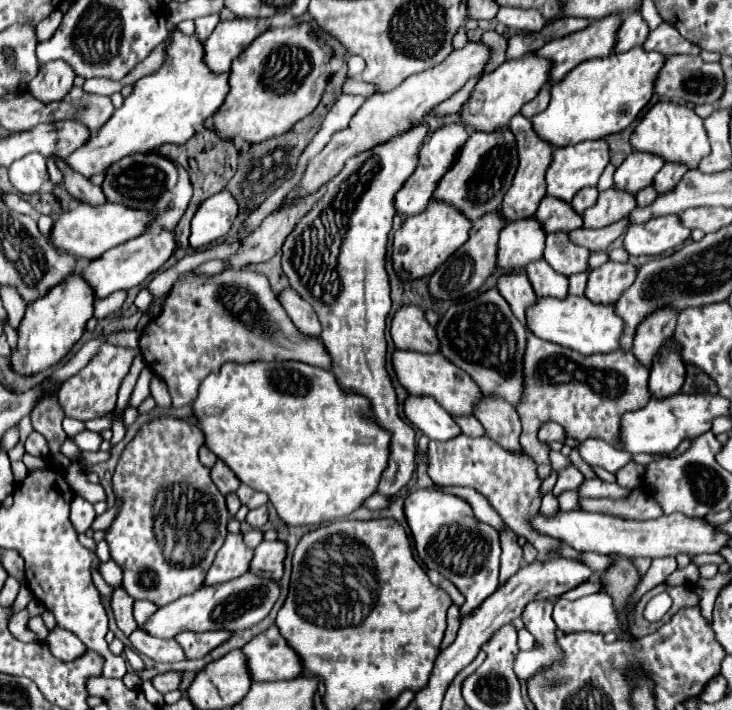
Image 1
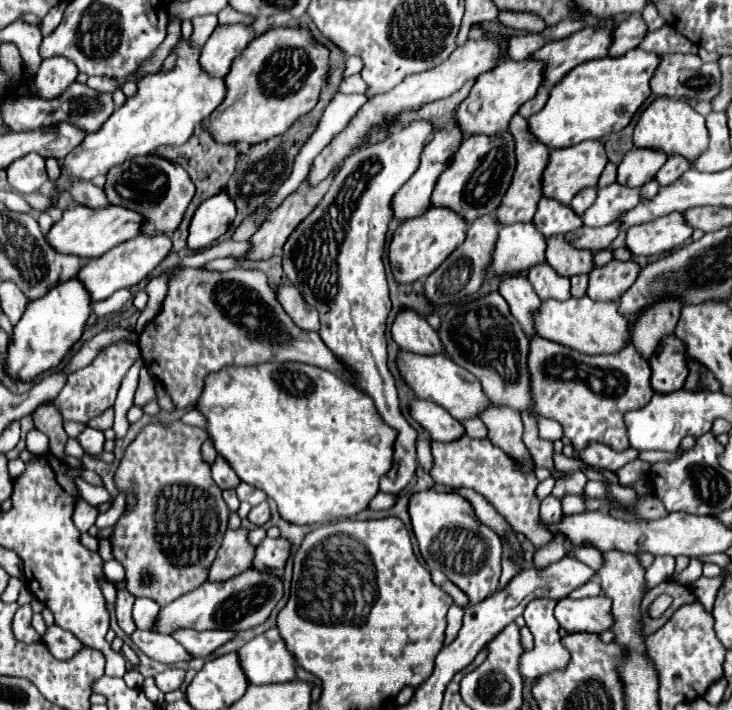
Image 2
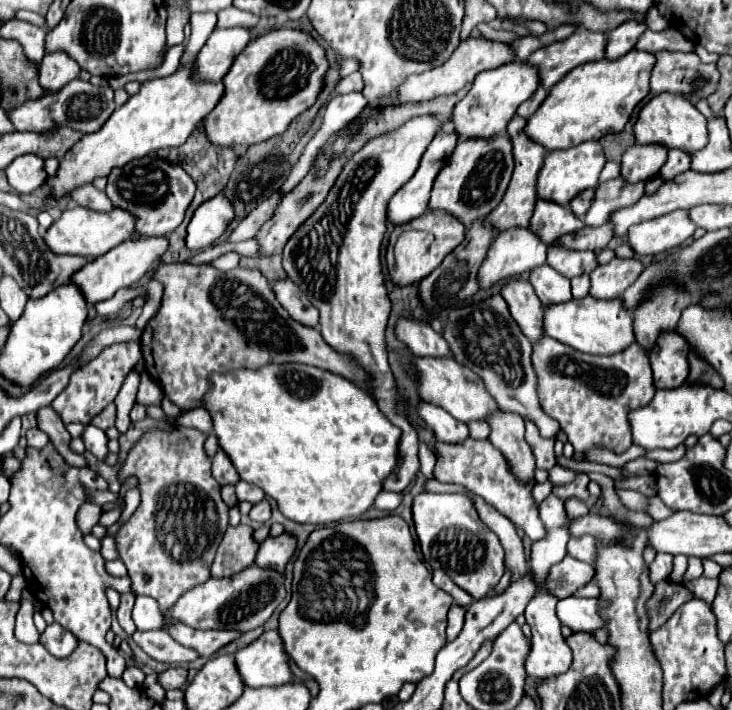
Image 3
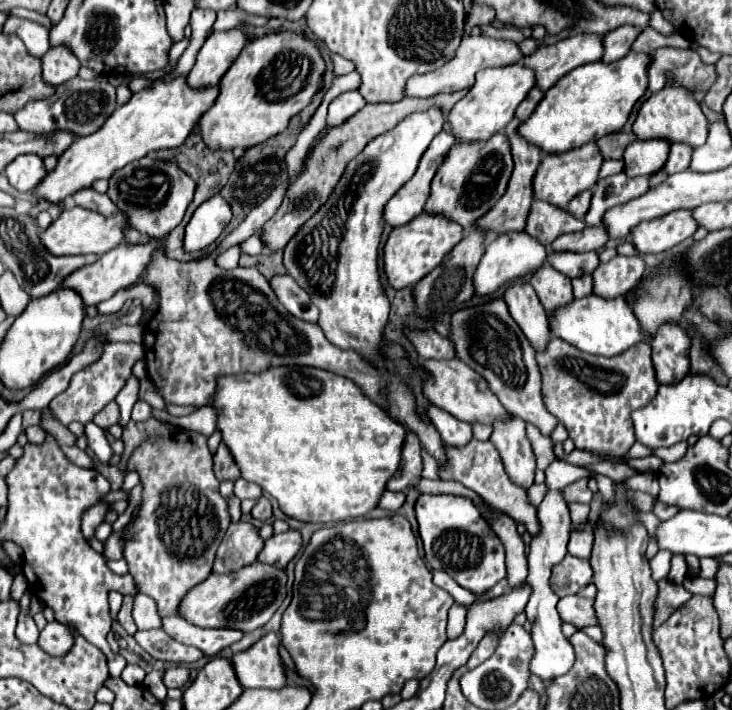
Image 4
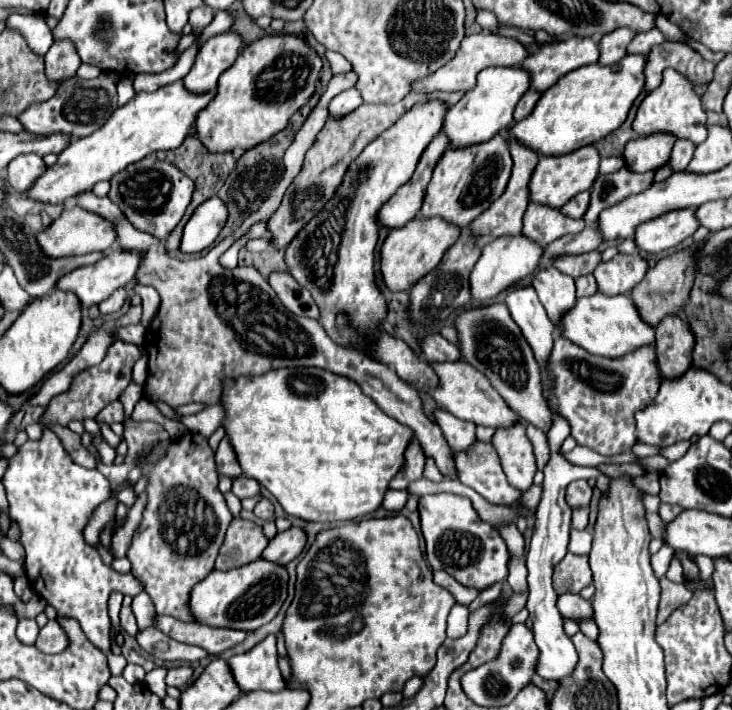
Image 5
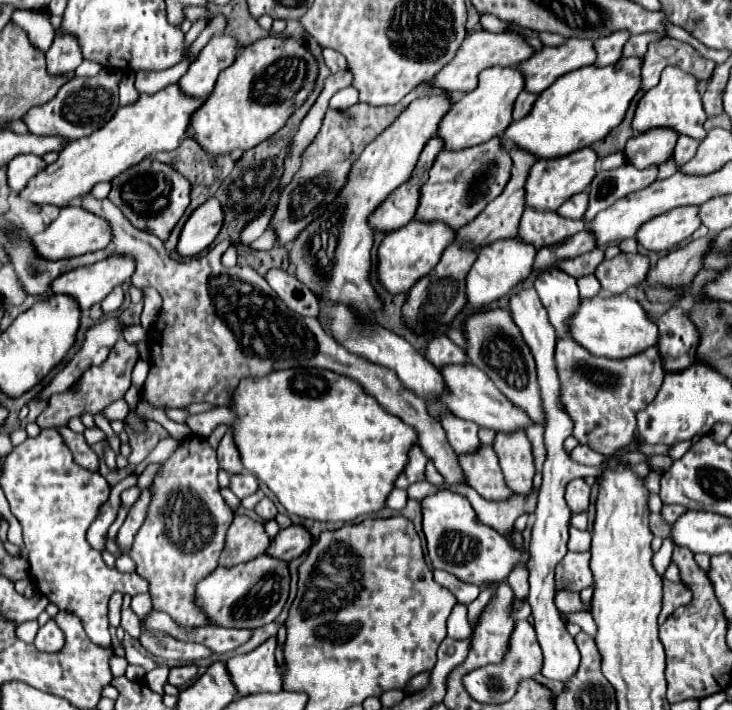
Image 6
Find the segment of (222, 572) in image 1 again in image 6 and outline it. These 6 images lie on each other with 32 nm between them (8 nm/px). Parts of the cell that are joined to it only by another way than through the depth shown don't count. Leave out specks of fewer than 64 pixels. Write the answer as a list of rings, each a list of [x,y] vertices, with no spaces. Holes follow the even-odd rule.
[[[238,514],[228,528],[226,536],[226,548],[220,558],[220,566],[236,566],[242,562],[248,562],[262,552],[266,552],[270,546],[270,538],[264,530],[264,524]]]

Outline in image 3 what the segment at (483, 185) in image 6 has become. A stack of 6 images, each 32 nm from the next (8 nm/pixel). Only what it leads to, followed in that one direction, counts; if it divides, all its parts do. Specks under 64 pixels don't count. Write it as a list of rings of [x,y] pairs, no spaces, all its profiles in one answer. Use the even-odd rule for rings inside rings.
[[[506,132],[492,136],[490,140],[458,140],[452,156],[434,180],[428,210],[444,210],[468,228],[468,224],[488,216],[492,208],[496,208],[508,188],[512,170],[512,142]]]

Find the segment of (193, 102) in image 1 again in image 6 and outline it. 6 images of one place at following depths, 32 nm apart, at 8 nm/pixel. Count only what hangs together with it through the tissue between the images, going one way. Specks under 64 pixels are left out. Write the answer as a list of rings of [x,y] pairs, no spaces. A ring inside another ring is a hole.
[[[178,84],[168,86],[156,94],[140,94],[140,100],[130,106],[118,108],[110,122],[106,122],[94,134],[70,142],[58,156],[54,164],[48,164],[42,172],[38,172],[24,190],[16,196],[20,200],[38,204],[38,206],[58,206],[64,208],[70,200],[86,196],[96,184],[114,180],[120,172],[136,166],[146,156],[156,152],[174,150],[186,134],[192,112],[204,102],[196,98],[188,98],[180,92]]]

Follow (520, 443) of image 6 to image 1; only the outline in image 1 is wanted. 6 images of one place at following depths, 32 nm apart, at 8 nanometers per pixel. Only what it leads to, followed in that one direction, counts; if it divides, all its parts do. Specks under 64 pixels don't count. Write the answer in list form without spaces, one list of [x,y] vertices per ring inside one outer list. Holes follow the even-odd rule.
[[[486,396],[478,402],[476,414],[474,414],[486,428],[486,436],[490,440],[496,440],[502,448],[508,448],[510,452],[524,452],[520,444],[522,424],[520,416],[514,406],[510,406],[506,400],[496,400]]]

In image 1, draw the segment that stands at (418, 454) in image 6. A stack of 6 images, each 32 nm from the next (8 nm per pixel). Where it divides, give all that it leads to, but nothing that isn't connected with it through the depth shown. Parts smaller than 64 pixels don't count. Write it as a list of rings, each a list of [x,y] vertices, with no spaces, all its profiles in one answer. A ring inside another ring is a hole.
[[[418,124],[412,128],[412,132],[404,132],[404,136],[394,136],[388,140],[388,144],[380,144],[380,148],[370,148],[370,152],[360,152],[360,156],[352,156],[348,164],[336,174],[322,200],[296,224],[292,234],[286,238],[282,246],[282,270],[290,280],[290,286],[300,292],[300,296],[316,310],[320,324],[322,324],[322,342],[328,348],[332,356],[332,372],[338,378],[338,382],[358,392],[372,402],[374,416],[380,426],[392,432],[392,444],[390,444],[390,462],[384,470],[378,492],[384,496],[394,496],[398,490],[402,490],[416,468],[416,432],[414,428],[398,414],[398,400],[396,390],[392,386],[392,378],[386,370],[386,316],[390,312],[390,286],[388,286],[388,274],[384,266],[386,256],[386,244],[388,244],[388,232],[392,228],[392,218],[396,214],[394,210],[394,194],[402,188],[402,184],[412,176],[412,172],[418,166],[418,152],[424,144],[424,138],[428,136],[428,126]]]

